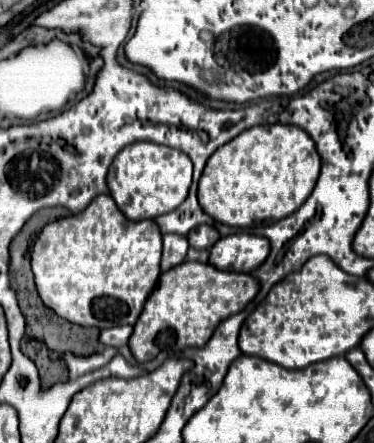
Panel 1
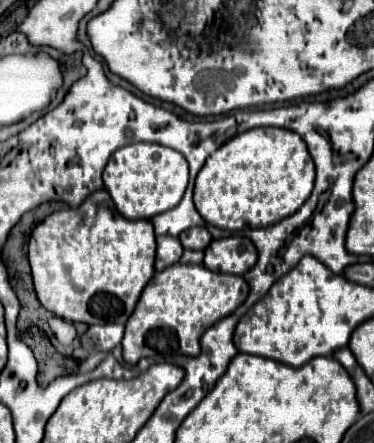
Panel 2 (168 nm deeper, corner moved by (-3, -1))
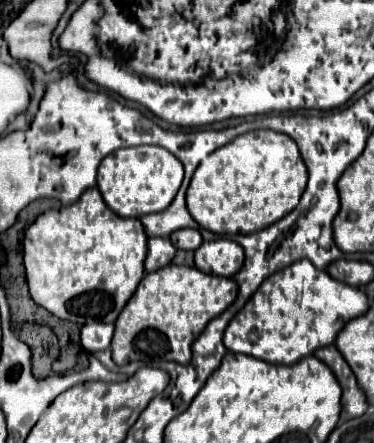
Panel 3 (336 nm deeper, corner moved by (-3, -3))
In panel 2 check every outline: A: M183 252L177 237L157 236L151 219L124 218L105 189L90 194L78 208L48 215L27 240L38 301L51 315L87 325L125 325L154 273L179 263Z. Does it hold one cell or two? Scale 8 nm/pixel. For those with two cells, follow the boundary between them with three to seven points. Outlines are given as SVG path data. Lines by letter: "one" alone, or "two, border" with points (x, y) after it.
A: two, border (158, 236), (155, 239), (154, 269), (156, 271)

